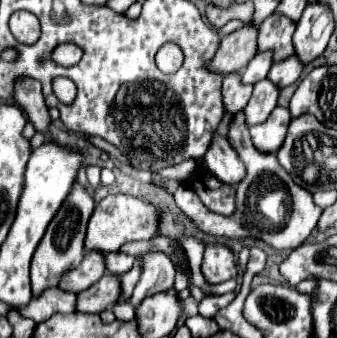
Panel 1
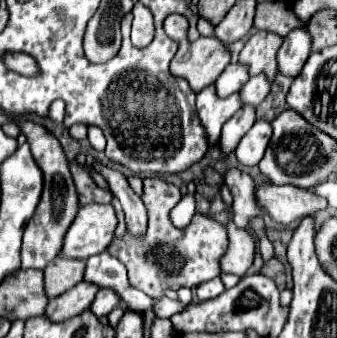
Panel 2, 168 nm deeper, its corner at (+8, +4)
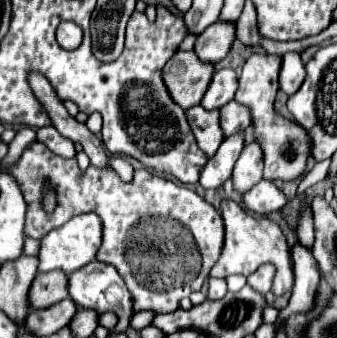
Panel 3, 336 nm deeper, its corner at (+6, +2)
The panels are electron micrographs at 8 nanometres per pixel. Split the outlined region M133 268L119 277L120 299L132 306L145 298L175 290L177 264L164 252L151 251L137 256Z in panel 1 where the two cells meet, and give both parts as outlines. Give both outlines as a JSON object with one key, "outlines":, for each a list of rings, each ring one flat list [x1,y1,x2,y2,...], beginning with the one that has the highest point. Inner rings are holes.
{"outlines":[[[146,252,137,259,141,263,141,274,129,300,132,306,140,304,145,298,175,290,177,264,172,263,164,252]],[[139,260,134,261,133,268,129,272,125,272,119,277,120,284,120,299,119,301,128,302,131,300,134,288,140,279,141,263]]]}

